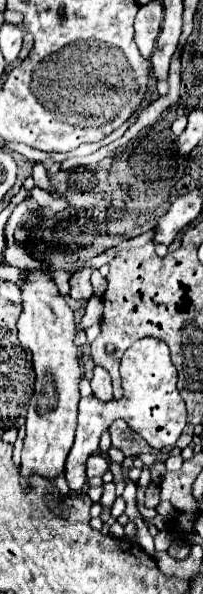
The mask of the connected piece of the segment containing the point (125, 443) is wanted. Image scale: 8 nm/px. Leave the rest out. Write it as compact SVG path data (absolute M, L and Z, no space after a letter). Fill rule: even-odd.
M115 421L115 423L109 427L109 433L111 433L113 447L119 449L125 457L141 455L141 453L153 453L153 455L159 453L157 449L149 447L149 445L143 441L143 437L139 437L139 433L131 431L125 421Z

